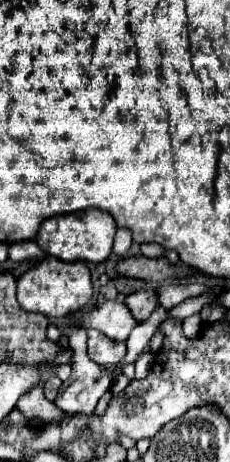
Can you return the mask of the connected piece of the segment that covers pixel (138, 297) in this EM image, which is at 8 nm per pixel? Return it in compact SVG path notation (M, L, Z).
M147 289L147 291L131 293L125 297L125 305L131 309L131 313L135 315L137 321L145 321L153 313L153 309L159 305L157 291Z

